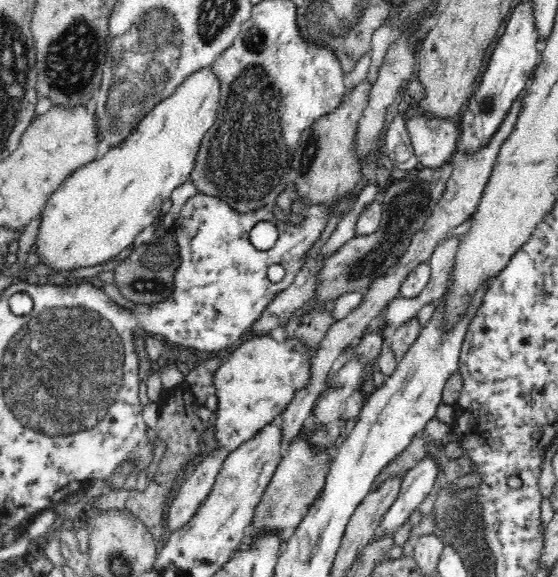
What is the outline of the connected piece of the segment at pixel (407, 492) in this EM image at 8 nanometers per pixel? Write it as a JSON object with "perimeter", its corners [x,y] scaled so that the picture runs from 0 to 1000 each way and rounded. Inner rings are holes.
{"perimeter":[[[765,790],[753,804],[737,811],[717,835],[717,849],[710,867],[688,887],[683,912],[694,919],[710,919],[742,886],[753,870],[767,860],[783,828],[781,802]]]}

